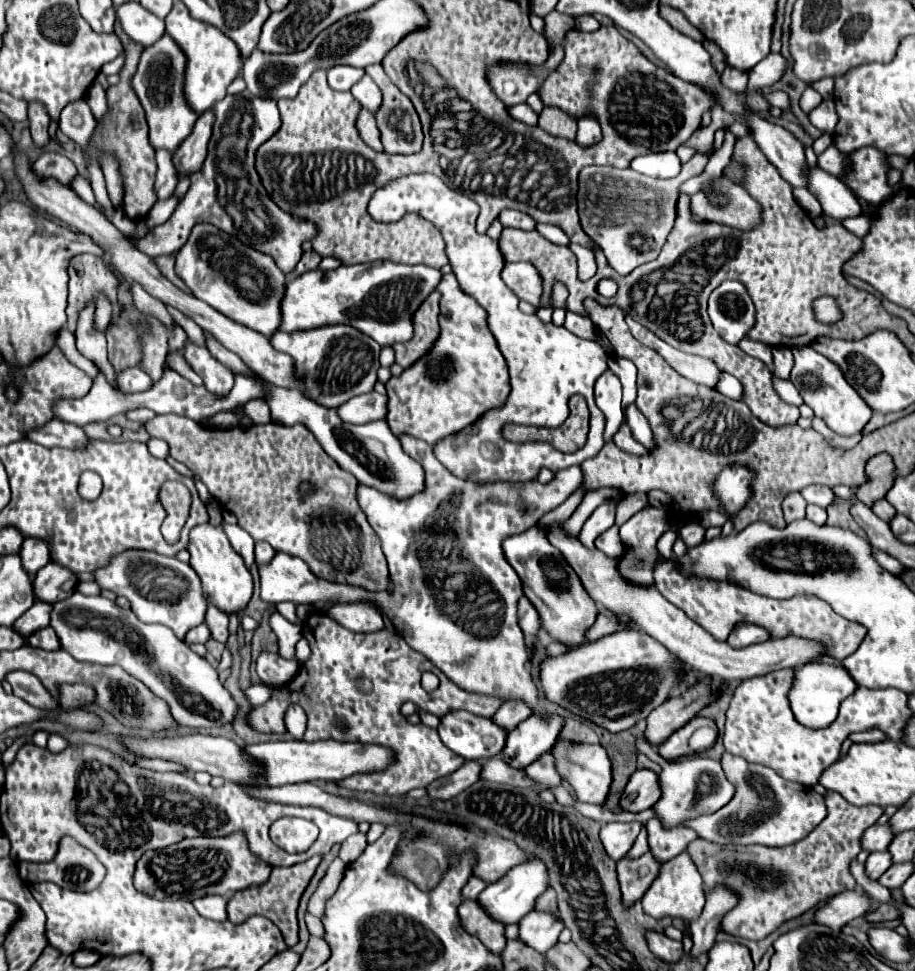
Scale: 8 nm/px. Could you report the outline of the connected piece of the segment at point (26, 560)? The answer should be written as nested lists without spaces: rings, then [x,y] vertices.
[[[25,538],[21,544],[21,562],[25,572],[33,576],[39,568],[49,564],[49,548],[37,538]]]

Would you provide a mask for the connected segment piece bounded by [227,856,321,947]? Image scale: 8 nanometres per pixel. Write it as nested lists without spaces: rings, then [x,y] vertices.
[[[313,856],[305,862],[299,862],[295,866],[289,868],[273,868],[271,876],[265,884],[255,886],[255,888],[245,888],[237,894],[233,894],[233,898],[229,900],[227,906],[227,914],[229,914],[229,922],[233,924],[241,924],[245,922],[249,916],[265,916],[269,918],[283,934],[283,938],[288,947],[294,946],[298,940],[297,933],[297,906],[299,906],[299,898],[303,894],[303,890],[307,888],[311,876],[315,874],[317,864],[321,862],[321,856]]]

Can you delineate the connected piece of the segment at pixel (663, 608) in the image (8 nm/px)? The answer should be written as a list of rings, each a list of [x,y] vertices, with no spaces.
[[[553,524],[547,528],[549,542],[561,550],[565,560],[573,566],[573,570],[579,574],[585,590],[595,598],[597,604],[603,604],[607,610],[617,612],[621,616],[627,616],[635,622],[635,626],[655,640],[659,640],[671,654],[681,658],[685,664],[693,666],[693,670],[701,670],[701,674],[709,674],[713,678],[739,678],[747,680],[753,676],[763,676],[773,670],[781,668],[797,668],[807,664],[811,658],[823,654],[823,646],[811,640],[803,640],[797,636],[787,636],[779,640],[767,640],[761,644],[753,644],[741,650],[731,648],[727,642],[715,640],[709,632],[705,632],[697,622],[687,618],[677,606],[673,606],[669,600],[665,600],[655,588],[641,588],[625,582],[617,574],[617,560],[601,554],[599,550],[587,550],[575,536],[569,536],[561,530],[561,524]]]

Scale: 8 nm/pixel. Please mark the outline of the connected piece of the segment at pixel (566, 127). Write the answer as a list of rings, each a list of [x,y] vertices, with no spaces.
[[[549,106],[543,108],[538,116],[538,126],[553,136],[574,140],[577,132],[577,119],[562,110],[553,110]]]

